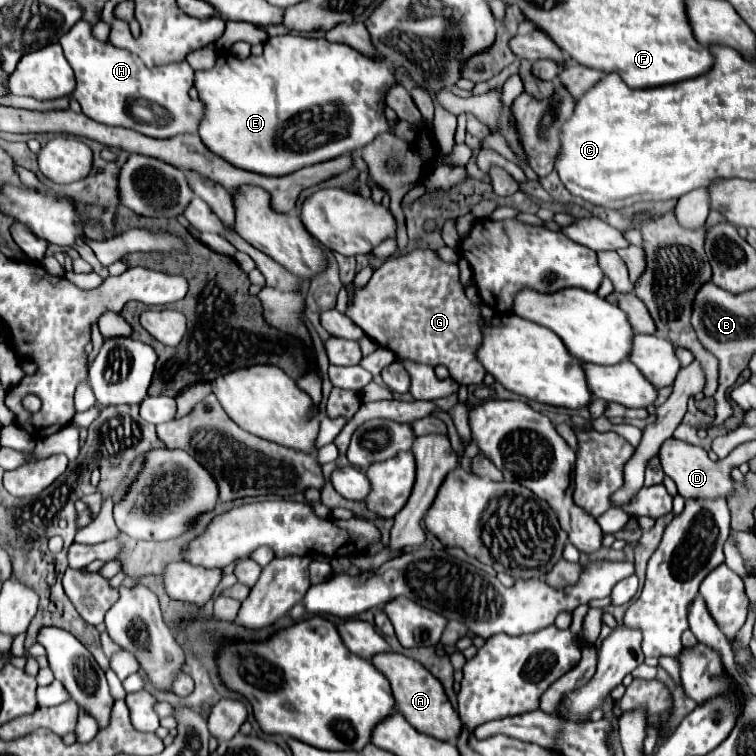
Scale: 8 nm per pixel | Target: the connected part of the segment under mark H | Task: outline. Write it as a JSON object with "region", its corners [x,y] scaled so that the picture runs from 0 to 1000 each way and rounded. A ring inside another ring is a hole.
{"region":[[[104,26],[86,48],[81,48],[81,61],[86,69],[86,77],[91,79],[94,90],[99,93],[99,103],[102,103],[102,116],[97,122],[97,127],[102,130],[102,135],[107,138],[107,146],[112,153],[118,153],[120,159],[128,161],[139,161],[144,167],[163,167],[163,169],[173,169],[179,175],[187,175],[192,180],[213,180],[213,183],[226,183],[234,177],[245,177],[245,175],[261,175],[261,159],[269,151],[269,138],[263,132],[253,132],[250,130],[250,119],[255,114],[255,90],[239,79],[231,85],[216,85],[208,87],[208,95],[202,90],[194,90],[192,82],[181,74],[181,69],[176,69],[176,63],[155,63],[149,61],[144,53],[131,53],[123,45],[123,32]],[[176,135],[189,135],[200,143],[213,143],[216,151],[208,151],[213,156],[208,156],[205,161],[189,161],[181,159],[173,151],[173,138]]]}

